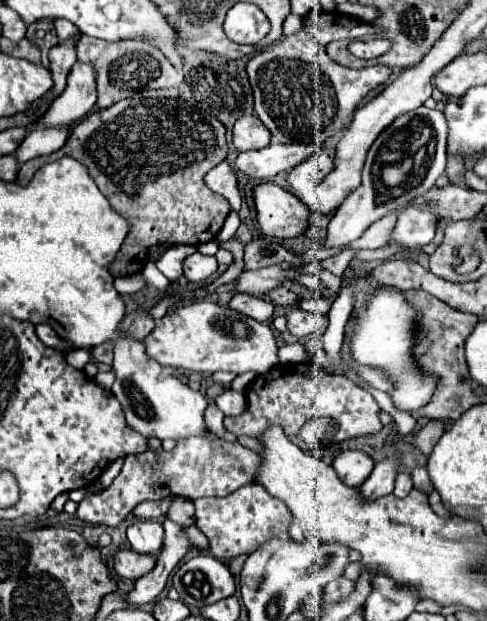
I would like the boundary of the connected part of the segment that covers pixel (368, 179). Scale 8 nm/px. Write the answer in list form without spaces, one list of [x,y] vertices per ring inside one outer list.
[[[421,105],[411,113],[399,115],[399,119],[395,119],[393,125],[389,125],[369,147],[363,165],[363,181],[345,197],[345,201],[339,205],[333,219],[329,221],[325,247],[349,245],[383,215],[395,211],[397,207],[405,207],[409,201],[425,195],[445,171],[445,147],[447,123],[441,111]]]

